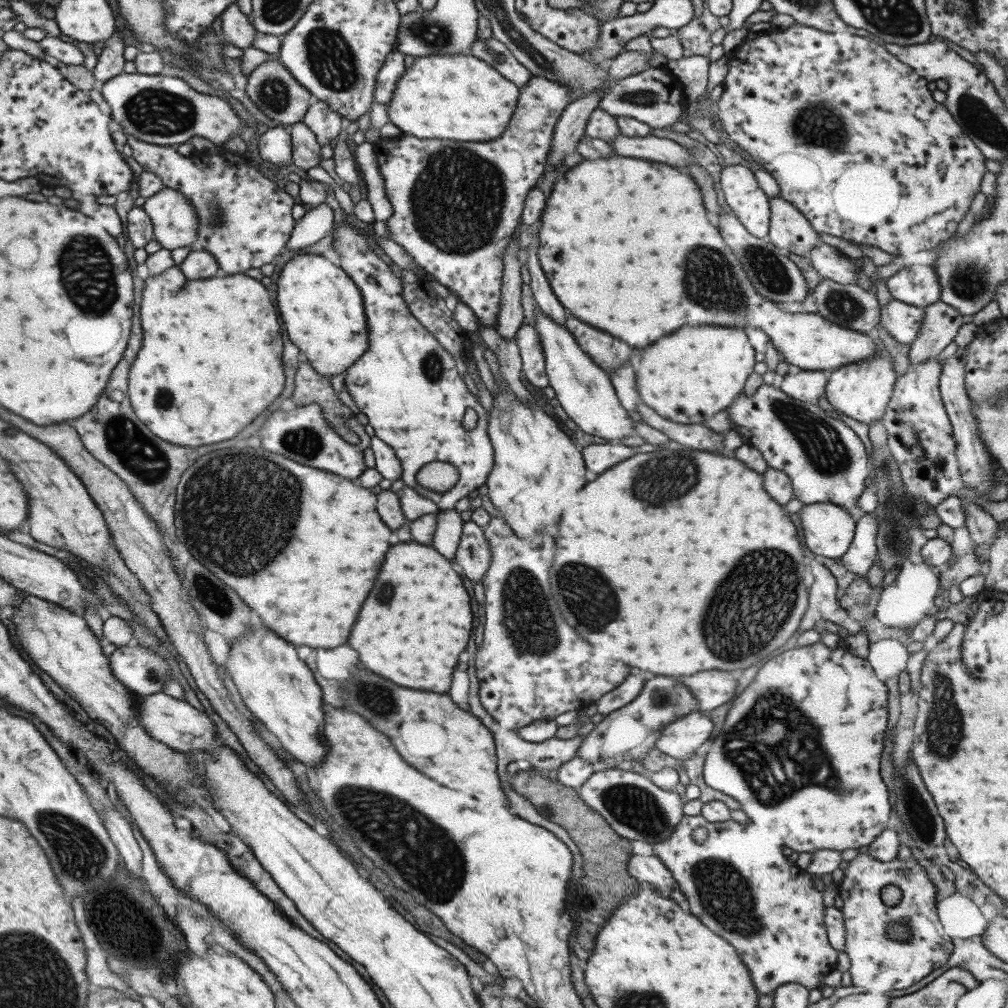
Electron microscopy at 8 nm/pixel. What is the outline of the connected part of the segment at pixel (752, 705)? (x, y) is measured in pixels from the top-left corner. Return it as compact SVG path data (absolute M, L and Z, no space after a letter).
M818 642L816 646L794 648L794 650L786 650L780 656L774 656L760 668L754 682L734 700L726 722L717 728L712 740L708 743L706 760L702 766L706 785L740 802L741 810L748 815L749 822L762 837L781 847L788 847L797 853L811 854L818 853L818 850L836 850L842 853L844 850L868 847L880 833L890 826L888 823L891 812L889 794L880 775L880 760L882 760L884 734L886 734L886 722L888 722L888 689L884 683L878 678L867 659L853 655L845 646L831 648Z

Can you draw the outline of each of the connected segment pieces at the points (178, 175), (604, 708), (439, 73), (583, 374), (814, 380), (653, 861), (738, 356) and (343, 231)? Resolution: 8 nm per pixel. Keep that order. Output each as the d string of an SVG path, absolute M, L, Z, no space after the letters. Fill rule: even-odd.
M127 137L127 146L134 155L134 159L142 165L143 170L154 173L162 179L164 186L178 190L194 205L198 213L198 240L195 249L203 249L216 257L219 267L228 275L244 273L250 268L260 268L264 264L270 264L278 257L289 241L296 221L292 217L292 206L296 204L294 197L288 194L283 185L278 184L262 173L252 180L252 168L240 168L230 166L226 158L220 158L217 154L204 152L204 158L200 156L186 156L180 154L175 146L160 146L151 142Z
M626 676L622 684L595 701L597 712L609 715L611 712L630 704L640 694L644 683L645 680L642 680L640 676Z
M430 54L415 58L410 68L402 74L392 102L388 102L387 113L403 134L421 139L444 139L460 142L488 142L502 136L520 97L519 89L506 80L498 70L471 54Z
M543 313L536 317L535 328L542 341L549 386L554 389L555 397L566 414L585 434L616 443L622 442L626 436L634 436L635 422L630 418L629 410L620 404L616 389L605 369L598 367L581 350L574 335L566 328L554 323Z
M795 369L784 376L780 389L792 398L816 405L825 396L827 382L823 371Z
M630 854L627 871L636 881L650 884L664 898L671 898L670 894L676 888L672 873L656 855Z
M684 326L646 348L632 367L642 403L672 422L692 425L726 410L743 393L756 363L754 348L743 329Z
M348 223L344 224L344 226L339 226L335 231L336 233L332 233L332 248L339 253L340 267L342 267L342 269L350 275L352 281L358 285L359 292L363 296L364 309L367 317L367 330L369 331L368 351L353 366L350 366L348 370L344 370L344 383L346 390L360 408L360 412L364 413L364 415L368 417L369 424L372 425L372 427L374 427L374 431L376 431L376 437L386 442L386 444L390 445L390 447L394 449L394 453L396 453L398 460L402 463L401 479L404 483L406 483L406 486L413 488L424 498L434 501L439 509L452 510L456 506L456 502L458 502L458 500L462 500L462 498L466 498L466 496L473 496L480 486L484 486L484 484L486 484L488 474L490 474L490 470L492 470L492 466L494 466L494 449L492 443L490 443L490 437L488 437L489 427L486 410L482 407L482 404L480 404L480 401L476 398L476 396L468 390L466 384L464 383L464 379L460 377L460 374L458 373L454 358L445 350L440 342L434 338L434 334L430 333L424 326L422 326L422 324L414 318L413 314L409 312L402 296L402 280L396 277L390 266L377 256L372 246L370 246L371 242L368 241L368 235ZM468 408L475 410L478 416L478 424L476 424L476 428L474 428L474 430L466 430L461 424L464 418L464 412L466 412ZM434 461L448 462L448 464L452 464L454 468L457 468L460 478L456 481L456 485L454 485L452 489L444 492L436 492L423 487L416 480L418 470L420 470L424 464Z

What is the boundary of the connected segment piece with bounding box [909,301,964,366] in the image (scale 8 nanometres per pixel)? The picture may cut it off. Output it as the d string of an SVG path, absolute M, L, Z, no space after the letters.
M936 302L924 308L925 318L921 332L910 344L910 365L917 366L938 355L953 342L964 325L963 315L944 302Z

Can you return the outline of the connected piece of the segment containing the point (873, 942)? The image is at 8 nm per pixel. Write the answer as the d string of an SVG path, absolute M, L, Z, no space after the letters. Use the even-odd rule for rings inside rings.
M860 853L854 860L849 861L848 867L843 871L844 878L837 885L837 892L843 900L840 910L844 914L842 923L846 927L844 952L850 958L849 972L855 987L868 993L886 993L889 990L908 988L948 962L953 952L953 939L944 932L937 914L936 887L928 878L925 868L915 858L894 858L890 862L880 862L868 854ZM888 884L894 884L902 890L902 901L897 906L888 907L882 902L880 892Z

